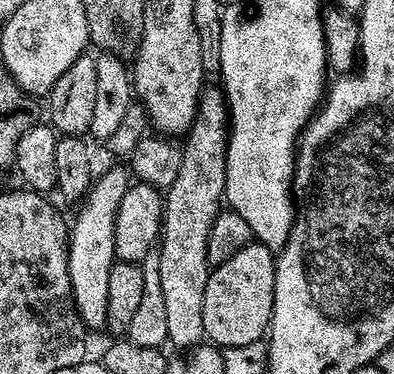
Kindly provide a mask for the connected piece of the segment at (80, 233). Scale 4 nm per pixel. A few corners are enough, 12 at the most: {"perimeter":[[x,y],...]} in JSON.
{"perimeter":[[125,167],[90,185],[68,228],[68,274],[87,329],[110,319]]}

